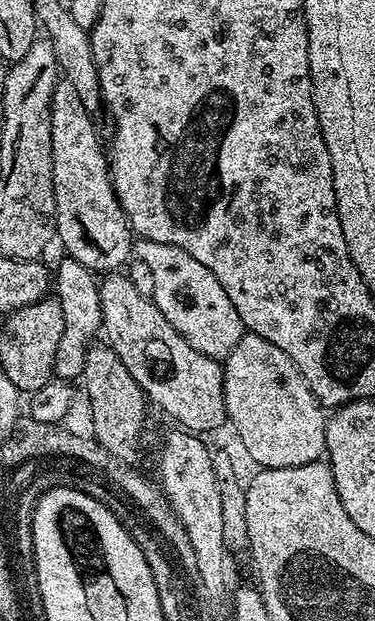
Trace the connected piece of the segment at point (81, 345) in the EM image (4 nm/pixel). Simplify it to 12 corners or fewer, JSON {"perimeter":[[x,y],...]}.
{"perimeter":[[74,257],[55,265],[63,339],[53,372],[76,382],[102,332],[101,290]]}

